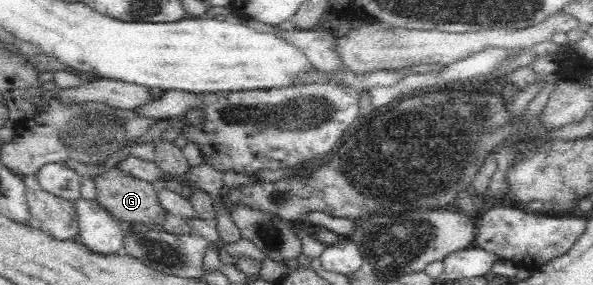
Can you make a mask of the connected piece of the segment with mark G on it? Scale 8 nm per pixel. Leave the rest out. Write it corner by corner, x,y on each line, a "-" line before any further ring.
114,167
94,177
95,187
97,188
97,200
104,206
113,217
125,224
147,224
153,226
163,224
168,212
161,206
157,189
154,184
147,183
145,180
137,179
122,172
119,167

